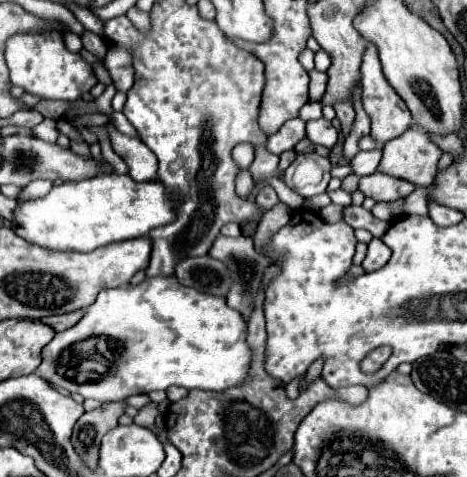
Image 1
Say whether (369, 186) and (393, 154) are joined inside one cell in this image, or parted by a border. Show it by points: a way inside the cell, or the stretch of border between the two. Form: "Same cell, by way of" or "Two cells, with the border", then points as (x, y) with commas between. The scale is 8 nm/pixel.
Two cells, with the border (377, 172), (387, 173), (388, 175), (393, 175), (400, 179), (407, 179), (408, 181), (411, 181), (412, 183), (414, 183), (414, 185), (417, 186)

